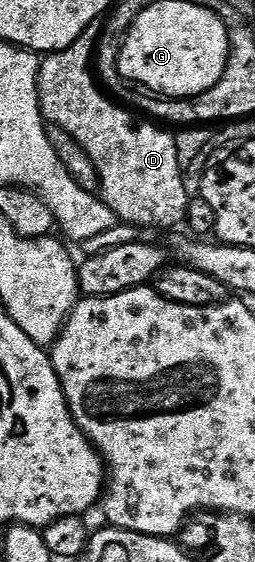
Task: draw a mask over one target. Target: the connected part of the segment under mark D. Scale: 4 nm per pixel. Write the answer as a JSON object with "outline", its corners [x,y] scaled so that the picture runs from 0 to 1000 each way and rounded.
{"outline":[[[384,39],[345,44],[318,59],[318,66],[302,66],[302,73],[286,73],[286,80],[271,80],[235,91],[204,91],[157,110],[153,116],[153,190],[169,198],[169,210],[188,221],[212,222],[263,233],[318,258],[318,265],[357,281],[373,304],[388,310],[380,327],[384,345],[396,349],[404,363],[427,372],[443,372],[455,391],[518,397],[529,404],[671,404],[682,397],[714,399],[733,381],[737,345],[725,336],[725,322],[710,308],[710,294],[694,294],[694,258],[686,256],[686,240],[667,231],[643,230],[627,221],[604,215],[580,215],[573,210],[549,208],[533,199],[502,194],[494,189],[471,187],[455,178],[424,173],[400,153],[380,146],[376,135],[365,132],[365,100],[376,96],[380,82],[373,75],[388,69]]]}

